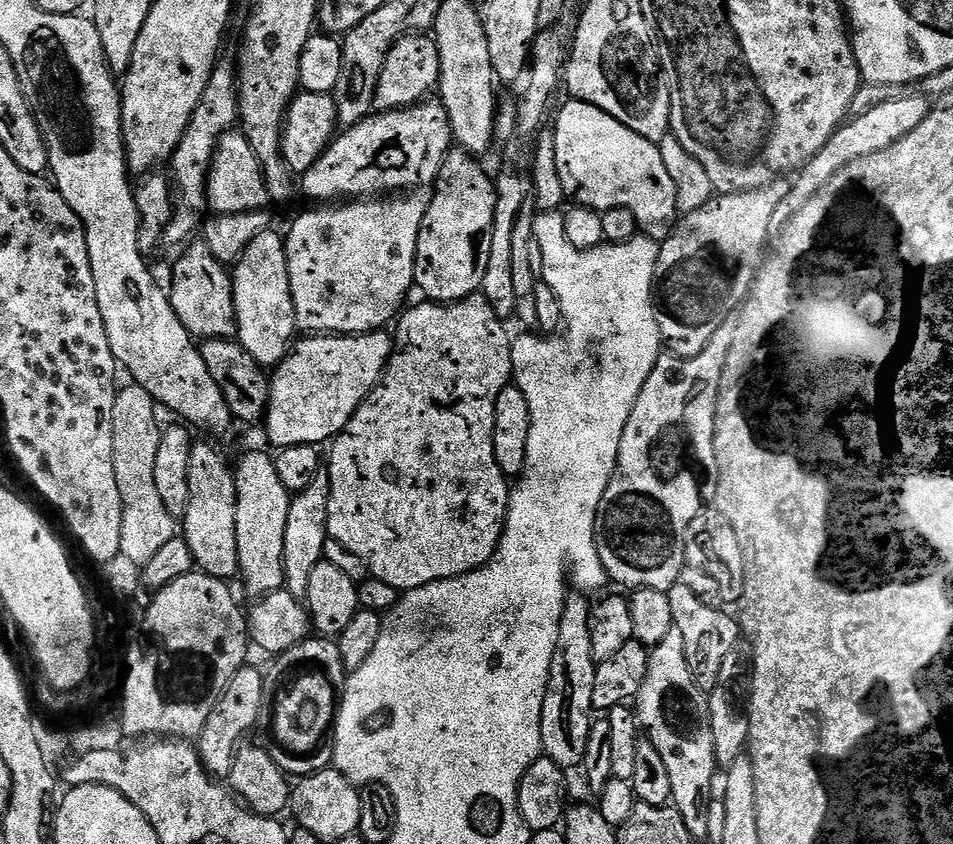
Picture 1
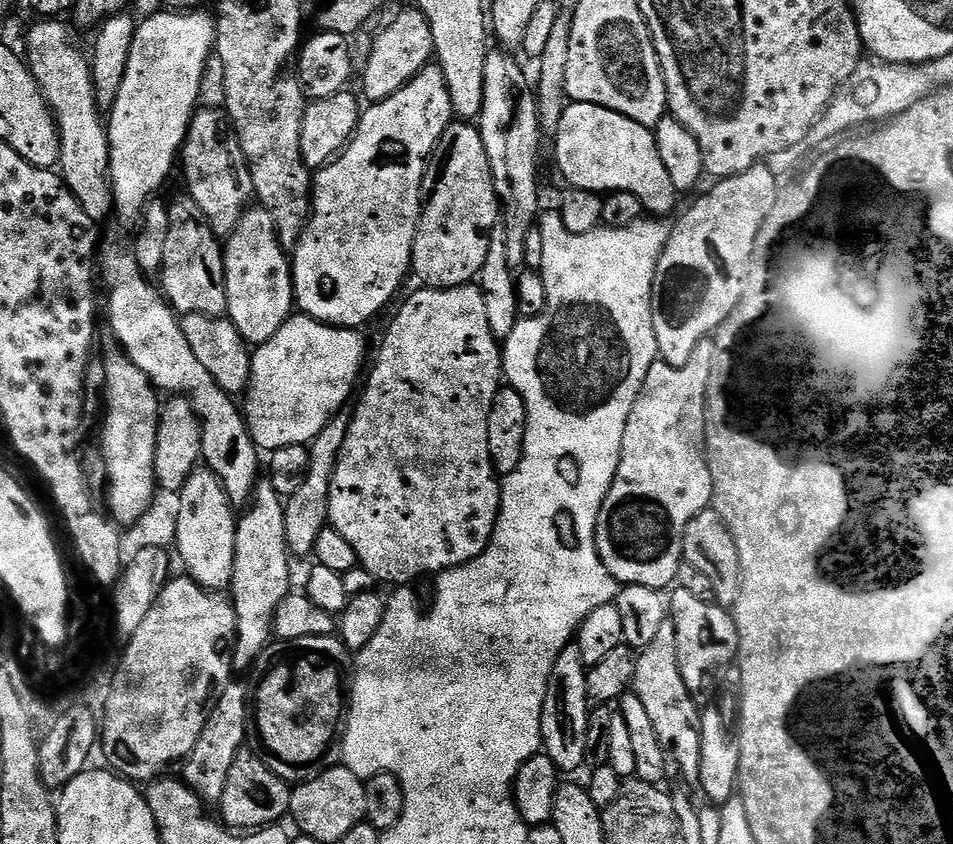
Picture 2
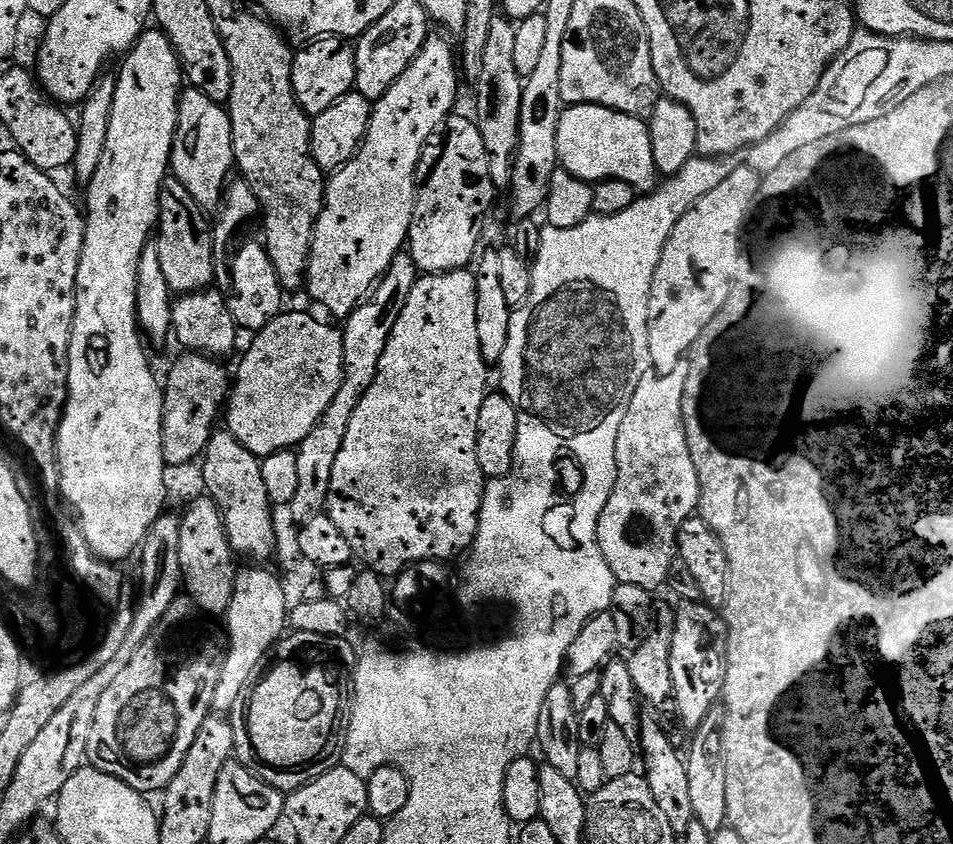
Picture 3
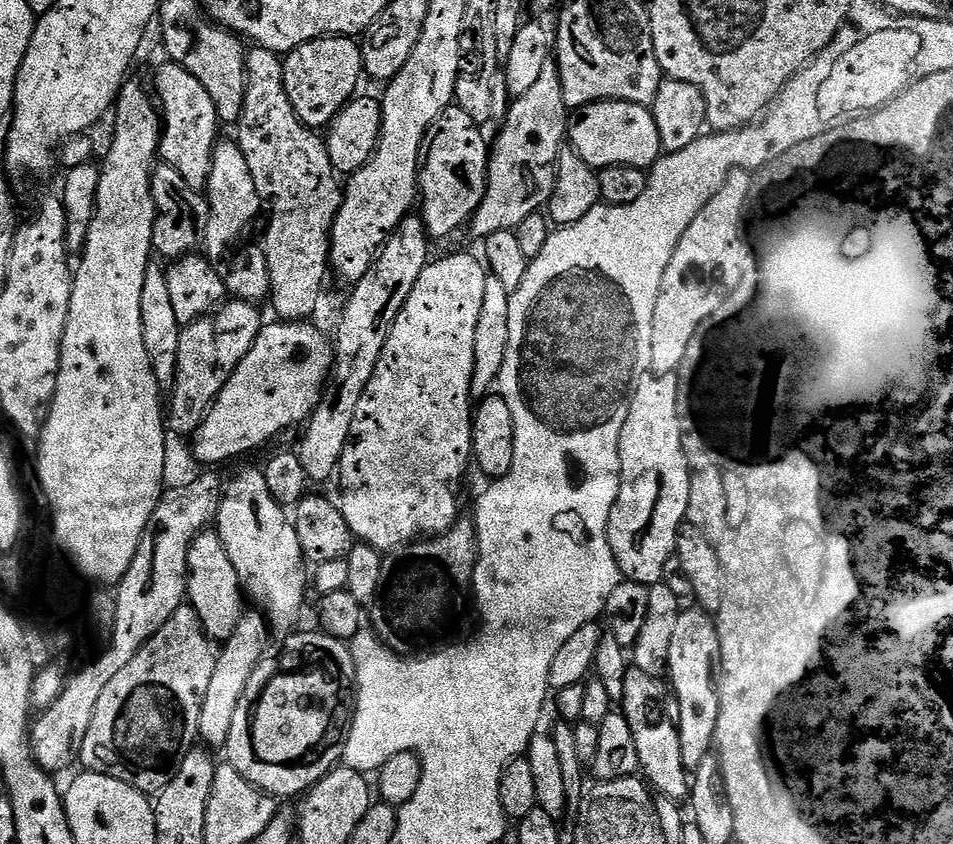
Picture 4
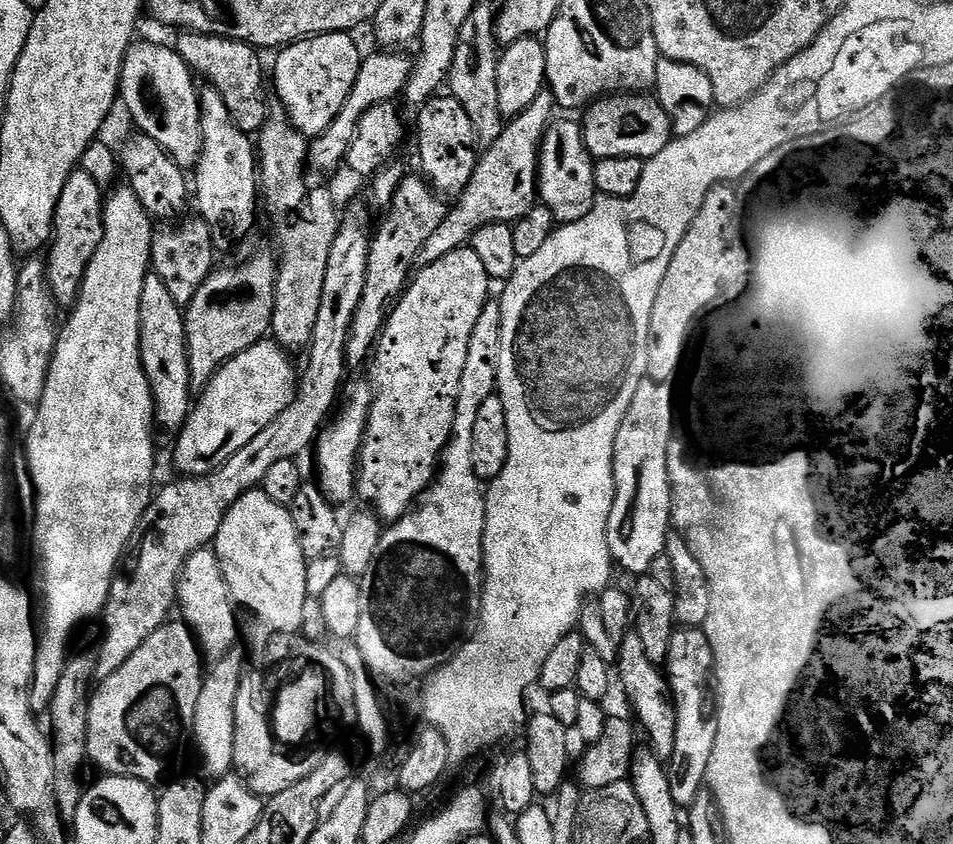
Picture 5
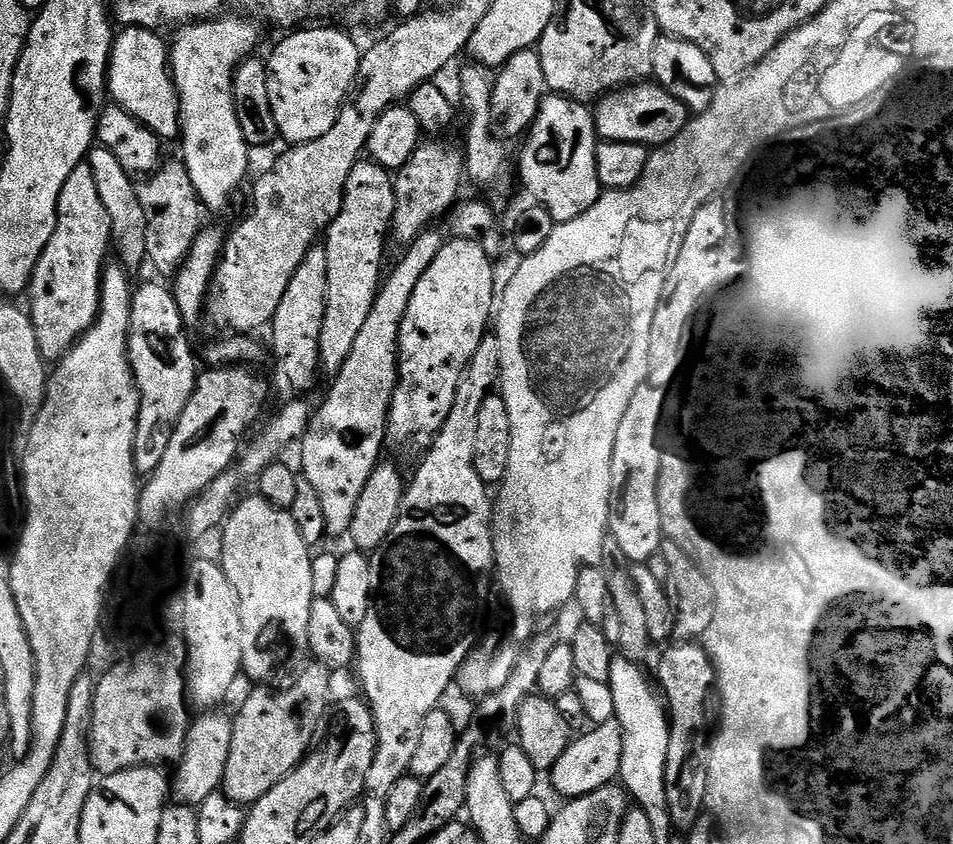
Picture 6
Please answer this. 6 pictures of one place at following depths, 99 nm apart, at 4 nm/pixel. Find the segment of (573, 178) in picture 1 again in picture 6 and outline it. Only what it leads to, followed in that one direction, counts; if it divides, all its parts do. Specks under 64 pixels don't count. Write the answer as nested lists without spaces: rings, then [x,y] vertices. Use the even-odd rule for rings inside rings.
[[[637,82],[599,97],[594,115],[596,134],[601,141],[663,146],[669,144],[688,125],[690,109],[667,88],[655,82]]]

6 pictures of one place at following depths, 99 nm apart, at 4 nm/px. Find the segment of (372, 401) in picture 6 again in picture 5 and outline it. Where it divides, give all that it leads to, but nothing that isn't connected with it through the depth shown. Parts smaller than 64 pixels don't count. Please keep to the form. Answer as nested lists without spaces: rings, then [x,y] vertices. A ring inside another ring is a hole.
[[[545,90],[522,110],[522,114],[511,117],[505,123],[500,137],[483,149],[477,159],[476,169],[466,186],[466,190],[455,197],[456,204],[447,209],[434,234],[430,234],[426,246],[416,259],[416,268],[421,269],[438,262],[438,258],[446,258],[448,252],[465,247],[472,235],[484,226],[491,224],[511,225],[522,214],[534,207],[538,200],[540,183],[540,143],[544,140],[544,132],[554,119],[558,105],[551,92]],[[367,387],[356,388],[348,396],[344,409],[337,411],[327,421],[326,427],[319,433],[314,444],[316,452],[316,476],[320,485],[320,492],[331,504],[343,506],[348,504],[357,495],[356,478],[358,475],[357,460],[362,433],[366,423],[366,413],[370,403],[370,392]]]

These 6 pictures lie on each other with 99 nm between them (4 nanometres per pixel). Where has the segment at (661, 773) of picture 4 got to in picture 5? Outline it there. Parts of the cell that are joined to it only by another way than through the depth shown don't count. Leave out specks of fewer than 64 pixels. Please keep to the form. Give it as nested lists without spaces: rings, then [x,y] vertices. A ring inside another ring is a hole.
[[[634,630],[624,635],[618,644],[618,655],[615,667],[620,668],[620,684],[648,735],[647,747],[653,756],[667,758],[674,750],[674,730],[676,729],[676,700],[672,696],[672,687],[668,685],[667,675],[656,665],[650,662],[646,650],[642,647],[642,638]]]

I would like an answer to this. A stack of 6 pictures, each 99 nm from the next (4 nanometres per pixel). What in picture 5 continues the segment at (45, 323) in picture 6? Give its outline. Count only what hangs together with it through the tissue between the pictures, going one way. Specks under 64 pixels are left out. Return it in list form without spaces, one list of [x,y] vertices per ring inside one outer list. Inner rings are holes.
[[[79,170],[68,175],[66,186],[62,186],[62,198],[58,198],[56,219],[52,221],[52,238],[46,248],[48,285],[57,305],[71,306],[76,303],[88,263],[90,258],[94,258],[94,250],[98,248],[104,233],[105,199],[98,182],[94,182],[90,174]]]

